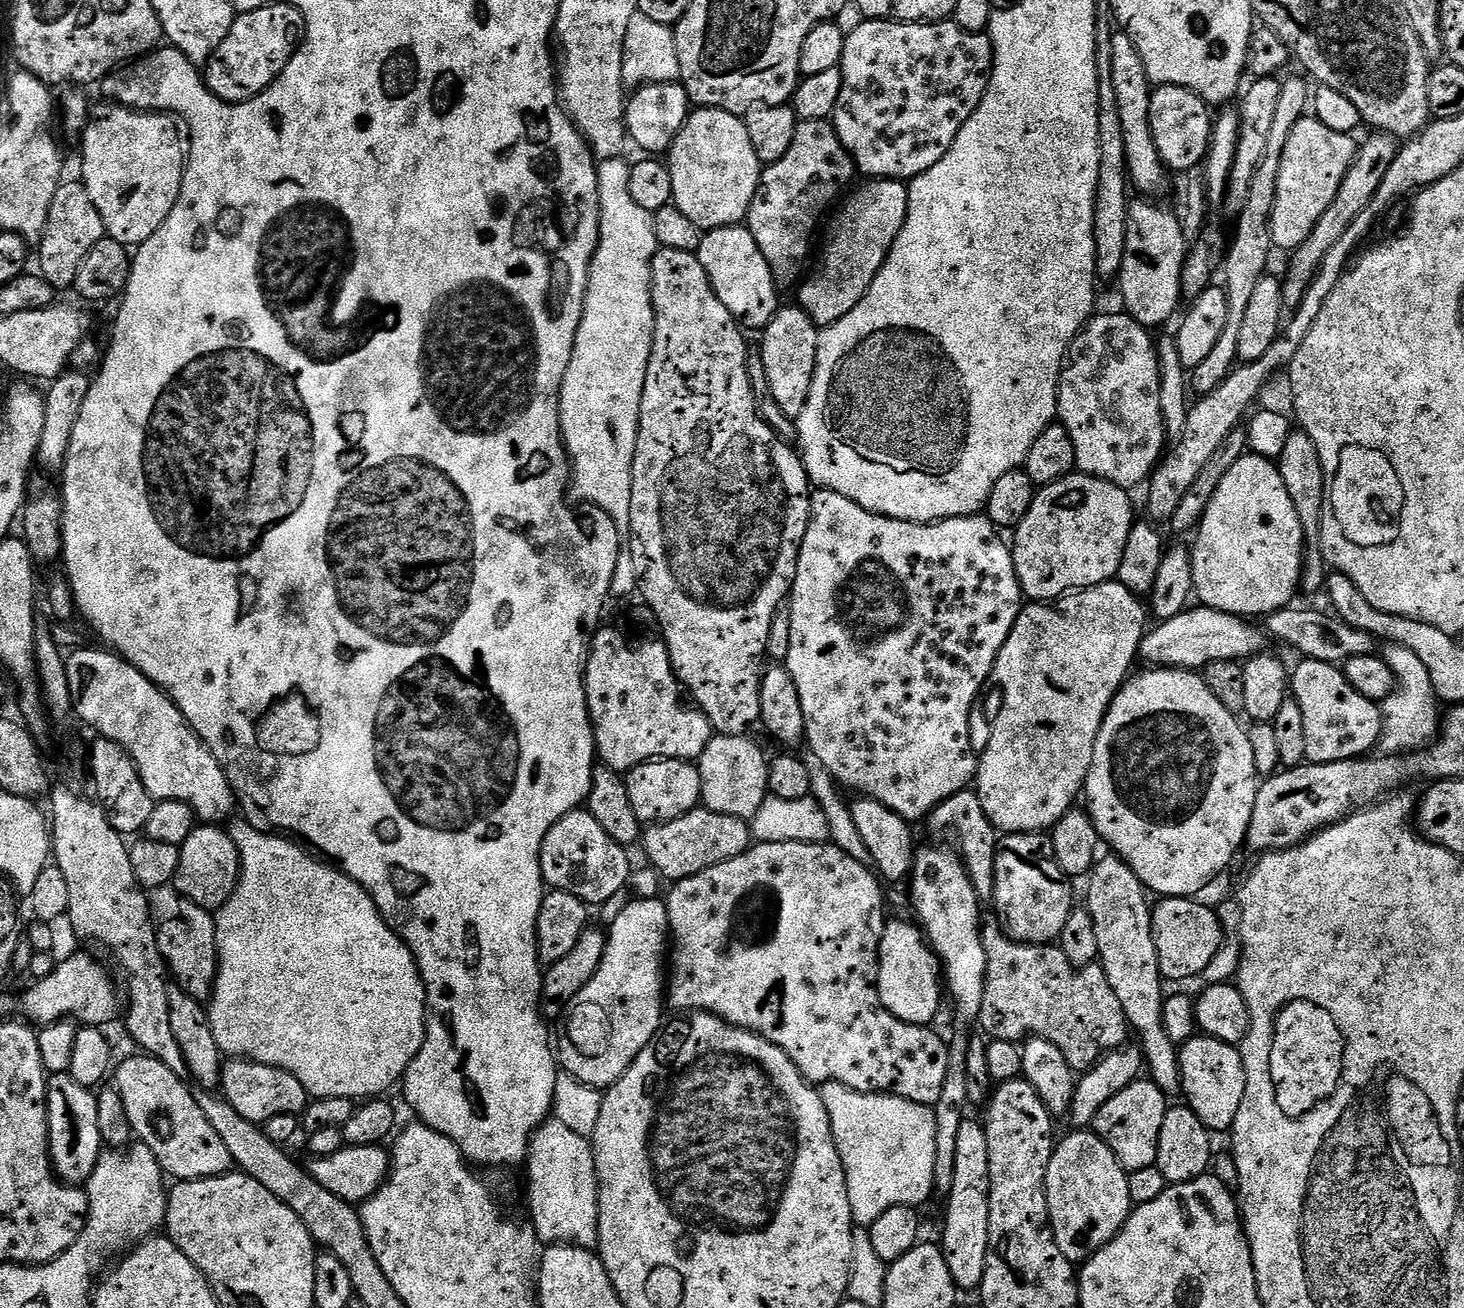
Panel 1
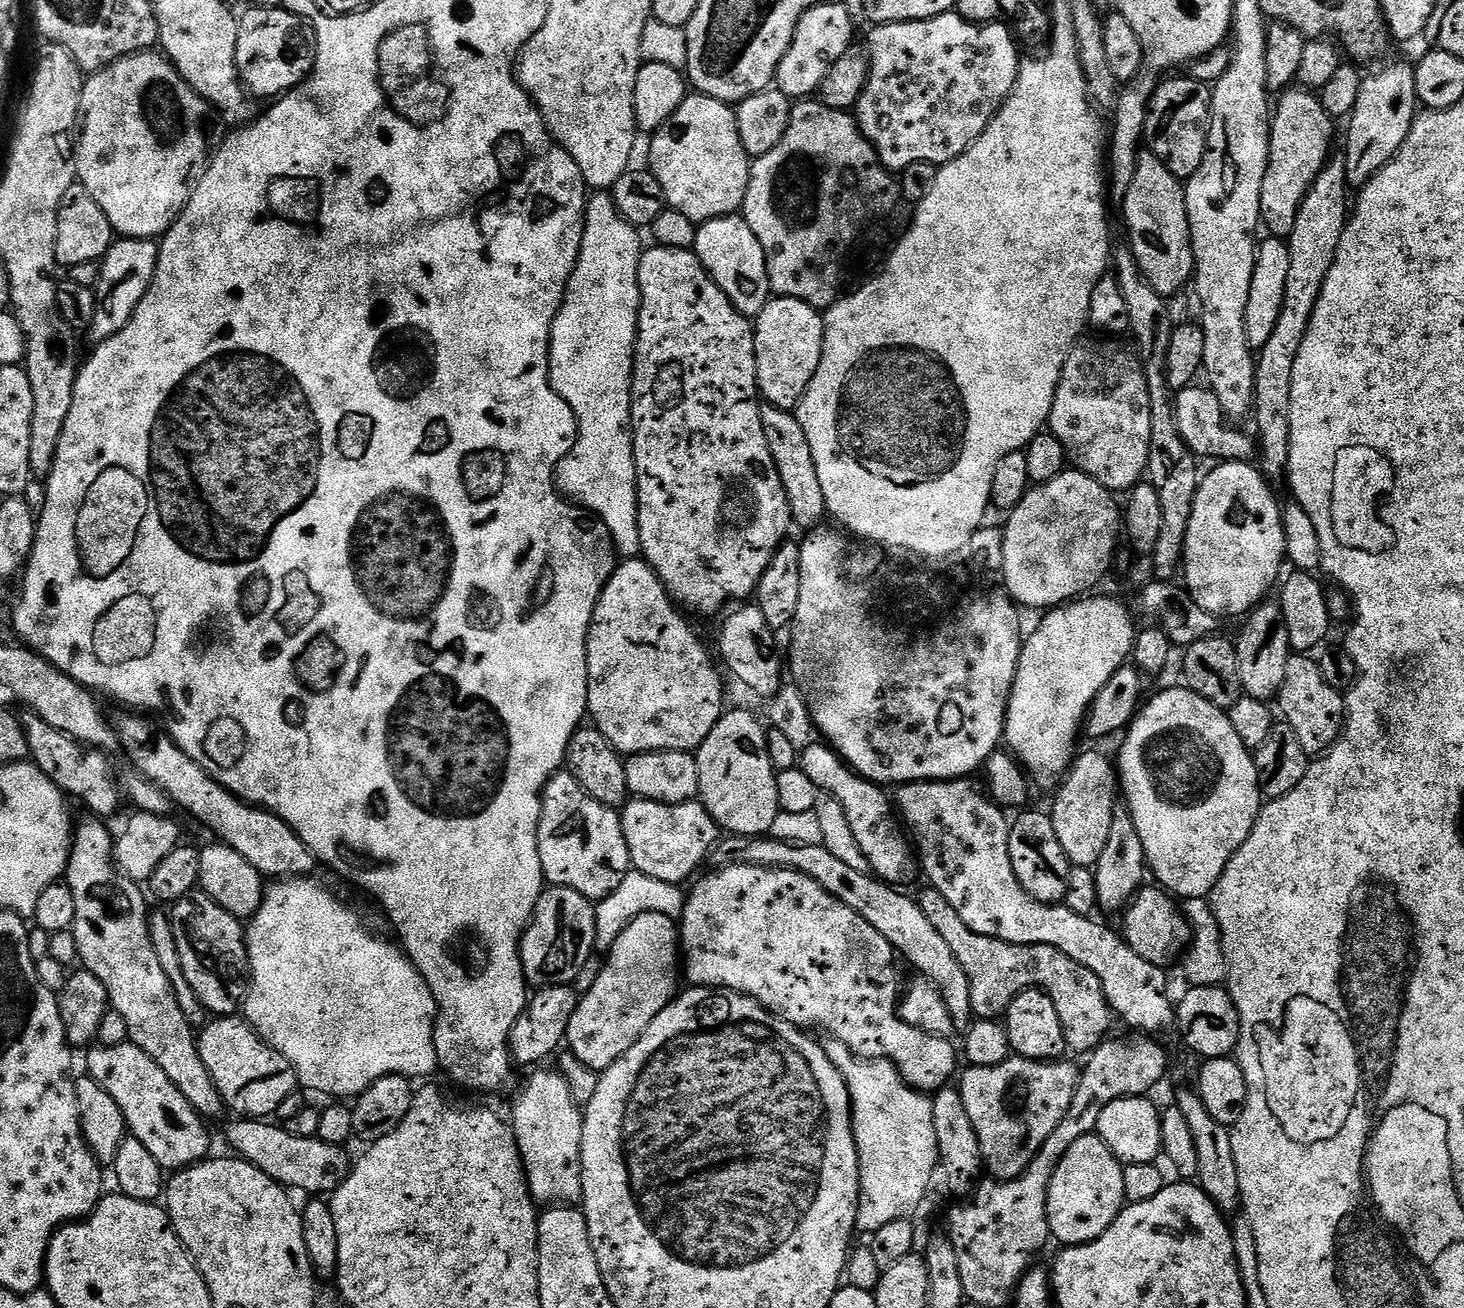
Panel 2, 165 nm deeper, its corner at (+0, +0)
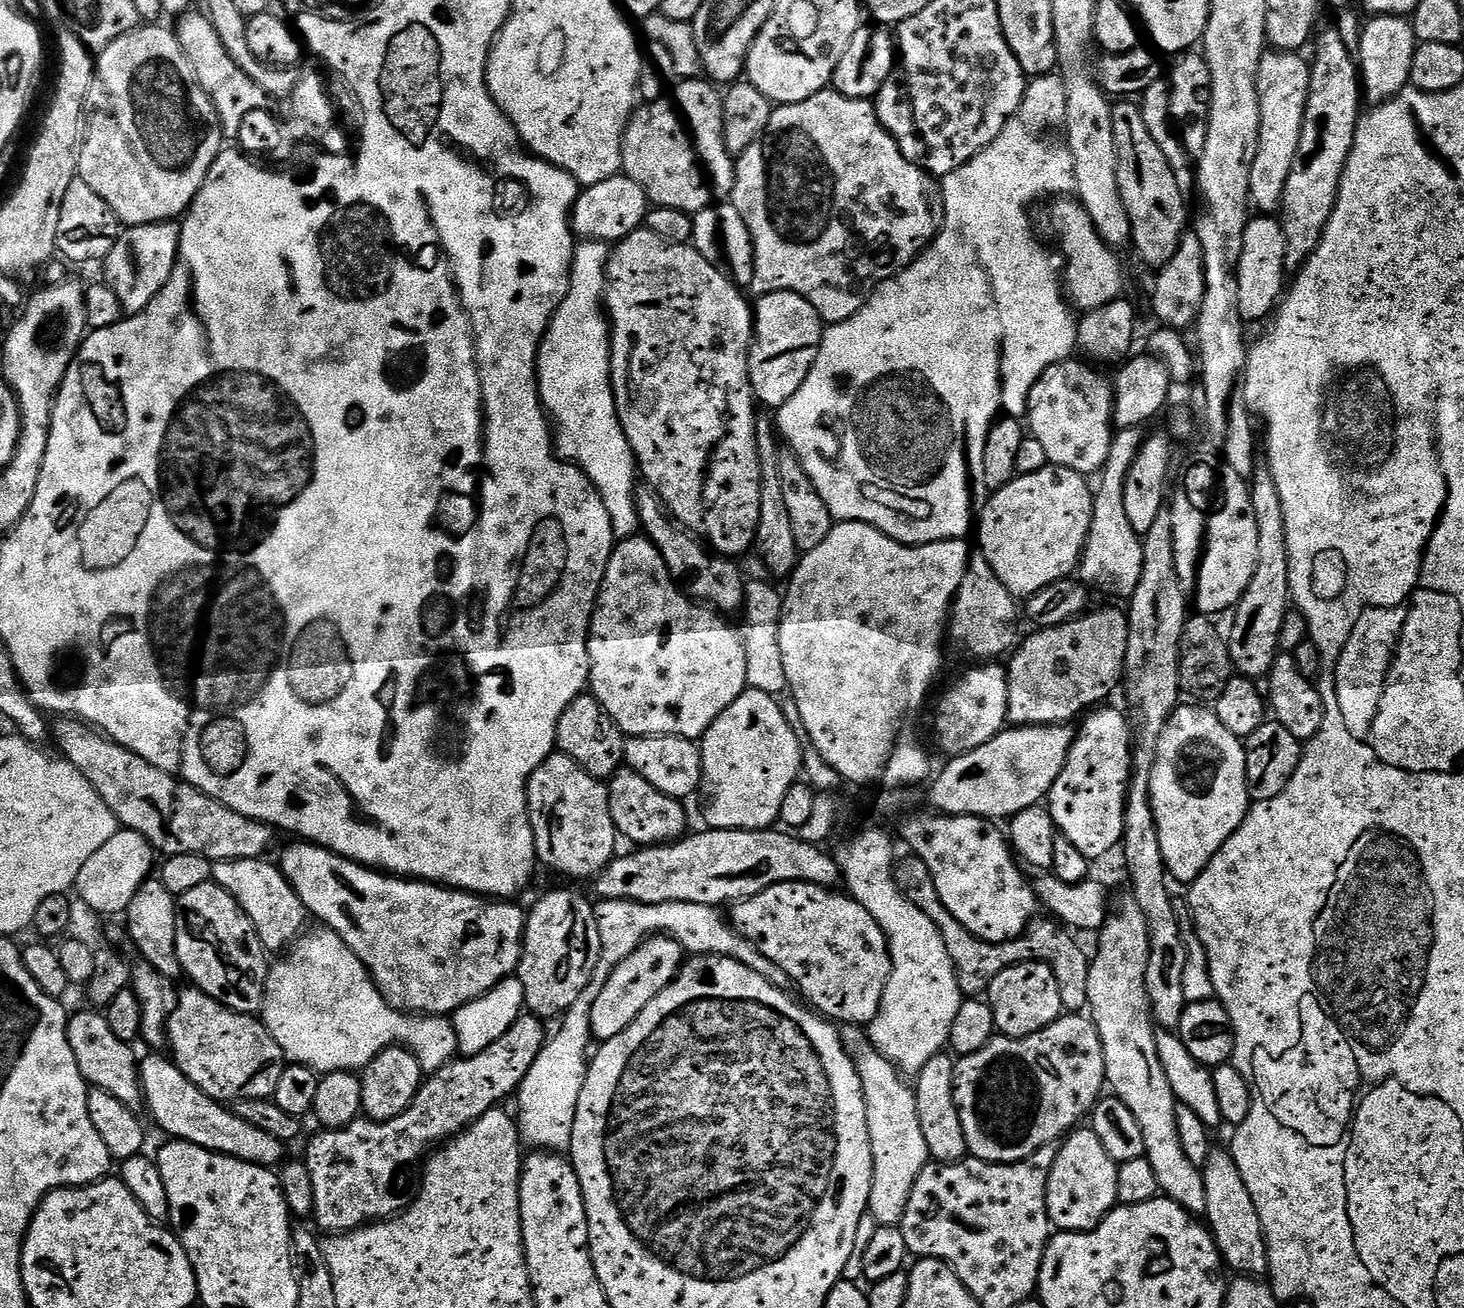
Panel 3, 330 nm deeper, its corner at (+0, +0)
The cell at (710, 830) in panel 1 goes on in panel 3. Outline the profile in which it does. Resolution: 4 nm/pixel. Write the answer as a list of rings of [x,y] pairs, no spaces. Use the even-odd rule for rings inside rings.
[[[621,768],[607,781],[607,786],[610,818],[617,833],[623,839],[625,836],[632,846],[667,846],[689,831],[685,805],[673,796],[654,790],[654,786],[650,786],[650,782],[646,782],[646,778],[642,778],[642,774],[638,774],[633,768]]]

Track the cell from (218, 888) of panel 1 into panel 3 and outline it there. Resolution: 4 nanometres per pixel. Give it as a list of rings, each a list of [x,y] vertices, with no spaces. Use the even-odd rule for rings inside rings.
[[[217,860],[212,866],[212,880],[227,890],[236,899],[238,906],[250,918],[258,938],[269,953],[279,948],[287,949],[305,931],[306,913],[304,903],[282,875],[275,863],[259,860]],[[304,928],[304,929],[303,929]]]

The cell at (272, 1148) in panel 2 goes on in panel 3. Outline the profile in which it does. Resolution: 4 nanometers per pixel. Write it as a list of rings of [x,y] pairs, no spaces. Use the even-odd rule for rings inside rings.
[[[148,1055],[152,1056],[145,1060],[143,1057],[138,1064],[142,1104],[145,1109],[148,1107],[153,1122],[165,1132],[165,1137],[185,1140],[211,1152],[220,1152],[223,1156],[260,1164],[263,1168],[275,1169],[285,1159],[285,1145],[278,1138],[270,1138],[265,1131],[242,1122],[231,1107],[211,1100],[202,1090],[198,1090],[198,1086],[194,1086],[194,1082],[190,1082],[190,1078],[186,1078],[186,1074],[182,1074],[182,1070],[167,1055]]]

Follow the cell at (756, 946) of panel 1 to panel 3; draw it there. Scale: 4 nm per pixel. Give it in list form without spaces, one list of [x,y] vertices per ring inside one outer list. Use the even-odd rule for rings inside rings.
[[[806,882],[775,884],[762,890],[762,894],[754,894],[754,898],[741,900],[735,905],[731,909],[730,924],[738,935],[753,943],[766,958],[786,970],[793,985],[798,990],[800,987],[801,994],[805,996],[803,999],[819,1015],[840,1024],[867,1026],[878,1014],[886,982],[892,973],[888,939],[886,934],[882,934],[878,922],[870,918],[870,910],[866,910],[851,896],[839,896],[838,893]]]

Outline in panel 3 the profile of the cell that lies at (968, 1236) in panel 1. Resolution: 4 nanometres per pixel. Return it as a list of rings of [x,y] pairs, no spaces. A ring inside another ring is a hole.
[[[941,1054],[930,1058],[915,1077],[914,1091],[918,1106],[918,1123],[926,1138],[926,1150],[937,1164],[954,1164],[968,1156],[966,1134],[962,1134],[962,1118],[958,1118],[958,1106],[954,1102],[954,1060],[951,1055]]]

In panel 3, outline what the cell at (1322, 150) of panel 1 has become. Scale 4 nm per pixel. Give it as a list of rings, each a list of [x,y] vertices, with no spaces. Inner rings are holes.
[[[1265,51],[1258,66],[1258,102],[1260,103],[1260,137],[1254,170],[1250,170],[1250,204],[1257,213],[1279,213],[1286,190],[1286,180],[1298,154],[1302,124],[1310,94],[1312,69],[1300,52]]]

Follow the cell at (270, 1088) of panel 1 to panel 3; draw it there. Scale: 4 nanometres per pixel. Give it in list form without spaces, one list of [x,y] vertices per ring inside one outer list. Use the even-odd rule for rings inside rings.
[[[188,986],[188,989],[177,1000],[175,997],[168,1013],[166,1044],[169,1049],[172,1047],[172,1052],[170,1051],[171,1059],[182,1070],[182,1074],[186,1074],[186,1078],[190,1078],[190,1082],[194,1082],[194,1086],[198,1086],[198,1090],[202,1090],[211,1100],[218,1100],[225,1106],[235,1106],[242,1100],[267,1100],[275,1097],[278,1090],[278,1078],[282,1078],[286,1067],[284,1051],[278,1046],[278,1042],[274,1042],[274,1038],[268,1033],[268,1029],[264,1027],[263,1023],[255,1015],[230,1010],[224,1004],[218,1003],[217,1000],[210,998],[205,992],[201,992],[195,986]]]

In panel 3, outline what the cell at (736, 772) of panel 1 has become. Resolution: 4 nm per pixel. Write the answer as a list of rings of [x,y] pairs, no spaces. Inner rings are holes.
[[[748,688],[706,730],[699,741],[702,754],[702,796],[704,792],[704,820],[708,828],[718,830],[768,830],[780,819],[782,798],[786,790],[801,779],[804,767],[804,748],[786,722],[779,699],[760,690]]]

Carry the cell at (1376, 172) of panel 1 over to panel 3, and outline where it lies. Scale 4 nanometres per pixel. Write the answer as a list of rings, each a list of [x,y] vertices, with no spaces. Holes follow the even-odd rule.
[[[1373,15],[1368,21],[1360,30],[1360,79],[1363,95],[1367,99],[1369,96],[1372,99],[1371,103],[1377,105],[1384,103],[1385,100],[1392,100],[1409,87],[1418,41],[1411,19],[1402,16]]]

